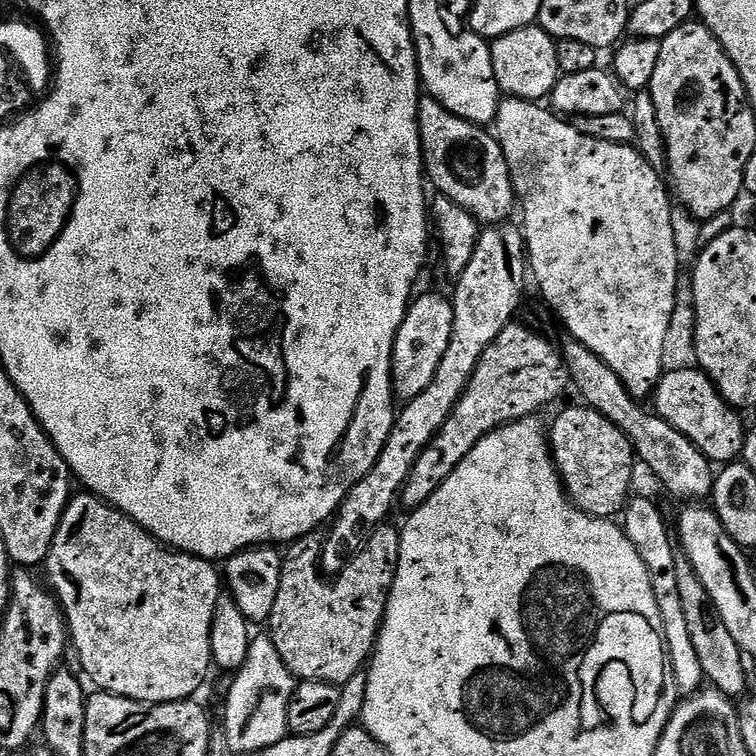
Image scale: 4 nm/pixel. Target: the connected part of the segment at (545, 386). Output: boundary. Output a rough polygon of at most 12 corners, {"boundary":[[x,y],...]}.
{"boundary":[[507,324],[427,444],[402,504],[421,508],[486,434],[570,388],[561,349]]}

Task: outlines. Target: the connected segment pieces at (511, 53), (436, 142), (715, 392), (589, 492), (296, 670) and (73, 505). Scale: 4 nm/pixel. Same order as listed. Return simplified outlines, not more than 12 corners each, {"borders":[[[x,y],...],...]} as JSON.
{"borders":[[[539,26],[491,41],[505,97],[540,102],[562,73]],[[419,104],[425,173],[486,226],[516,208],[495,135]],[[699,367],[664,372],[655,415],[717,465],[743,453],[741,413]],[[591,407],[562,409],[550,447],[568,499],[619,517],[632,441]],[[400,528],[333,580],[322,540],[283,553],[266,628],[297,681],[346,686],[384,623]],[[73,495],[48,551],[84,676],[143,704],[213,667],[217,565]]]}

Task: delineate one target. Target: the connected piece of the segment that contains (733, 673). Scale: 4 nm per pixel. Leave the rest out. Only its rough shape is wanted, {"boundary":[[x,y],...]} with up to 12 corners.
{"boundary":[[687,558],[676,573],[705,681],[743,697],[746,657]]}

